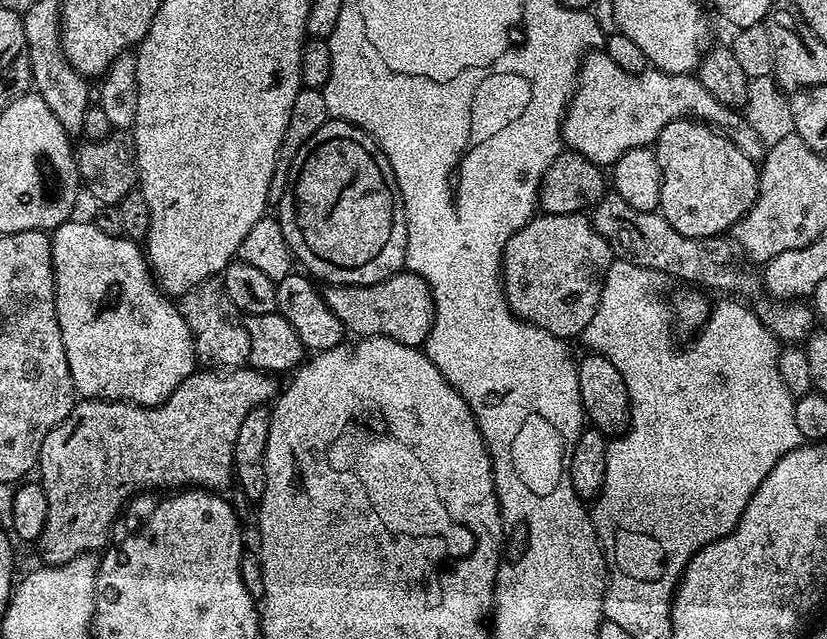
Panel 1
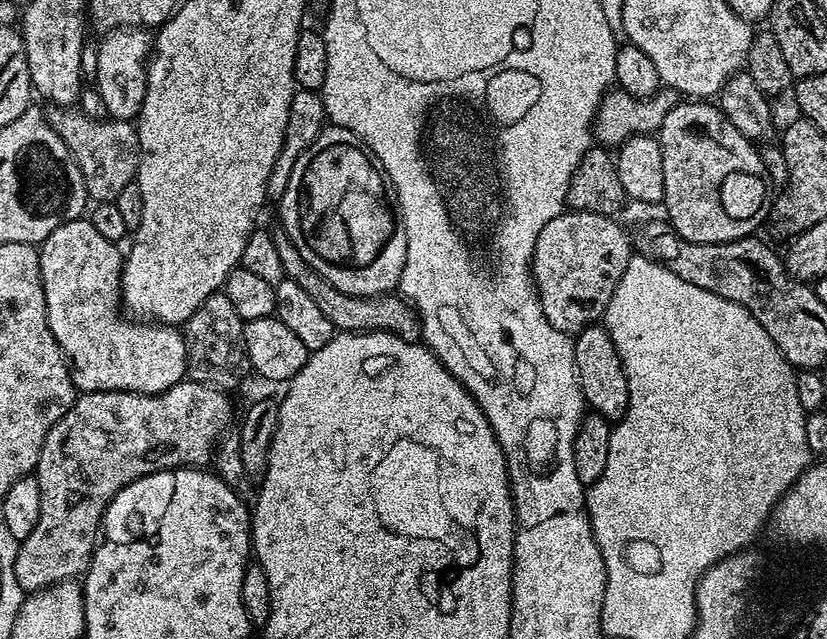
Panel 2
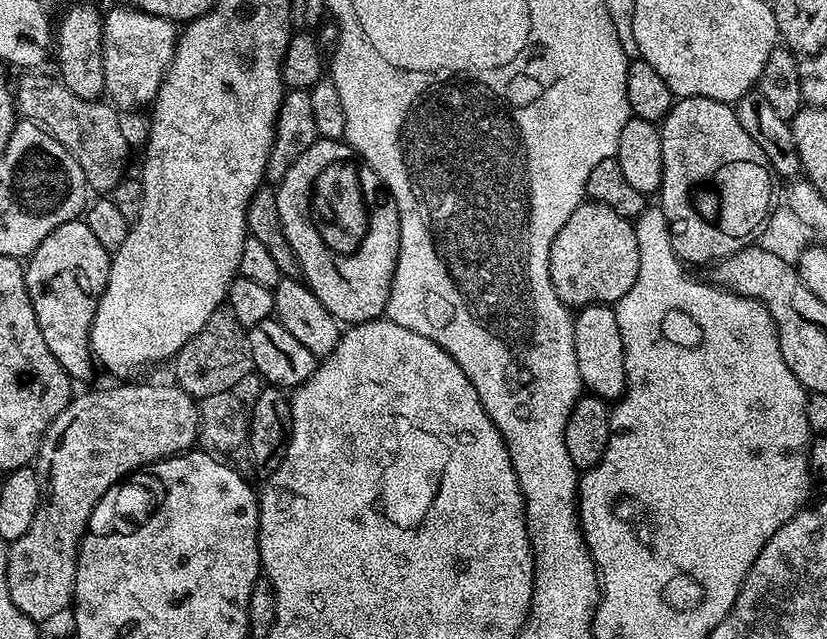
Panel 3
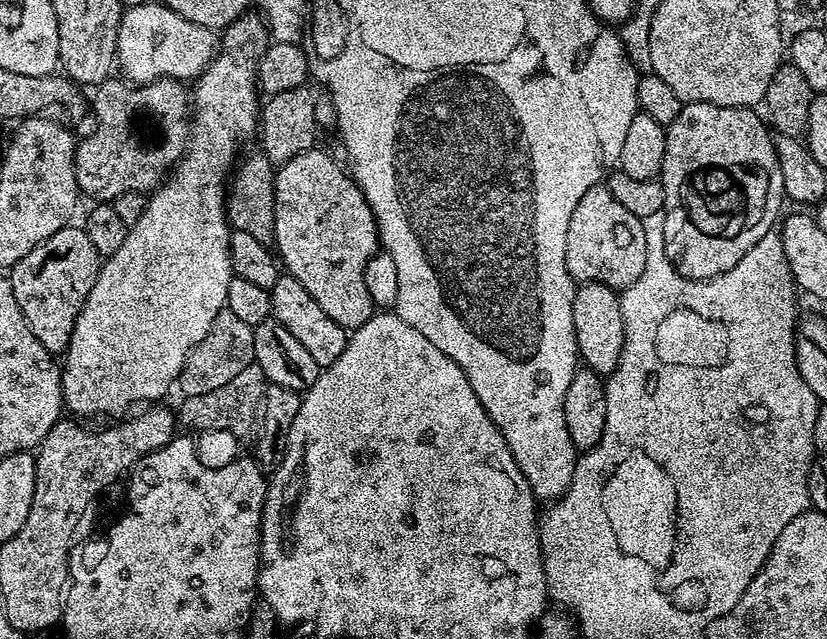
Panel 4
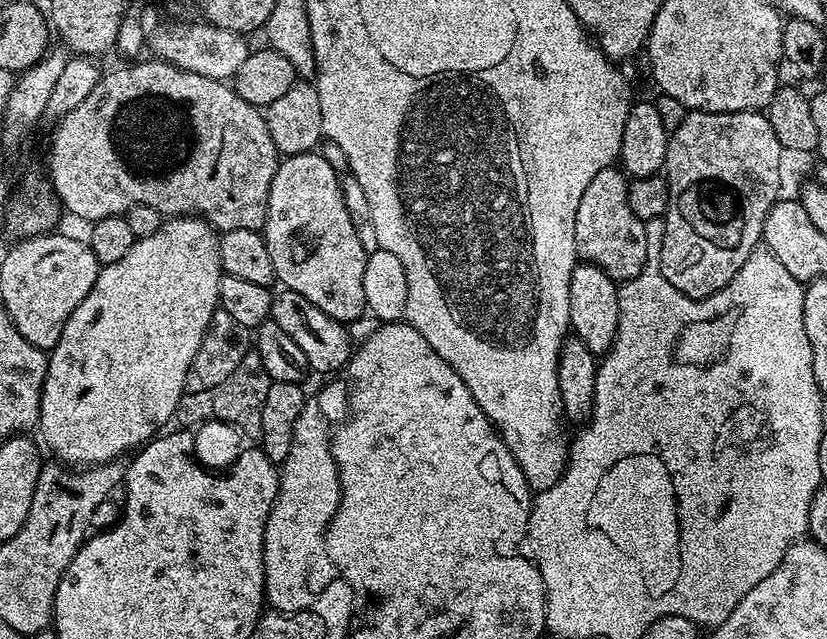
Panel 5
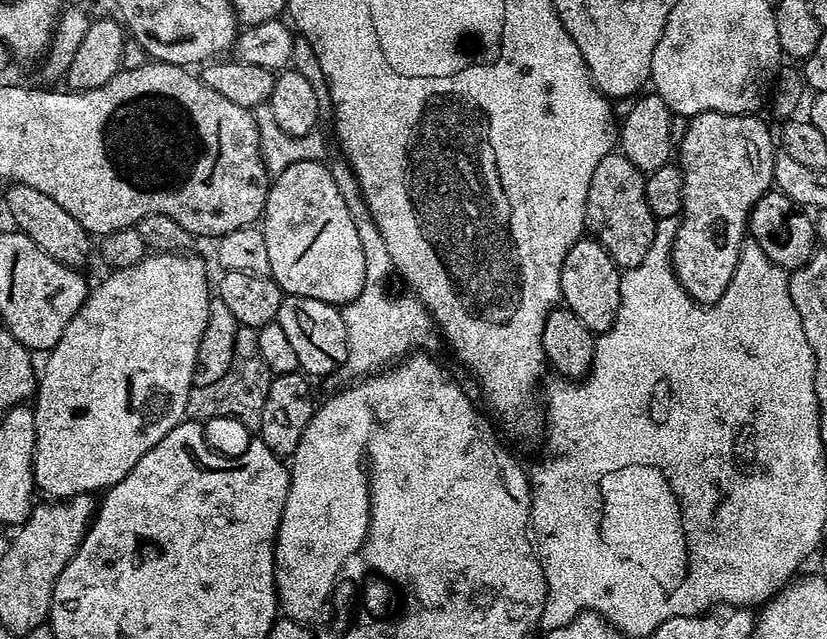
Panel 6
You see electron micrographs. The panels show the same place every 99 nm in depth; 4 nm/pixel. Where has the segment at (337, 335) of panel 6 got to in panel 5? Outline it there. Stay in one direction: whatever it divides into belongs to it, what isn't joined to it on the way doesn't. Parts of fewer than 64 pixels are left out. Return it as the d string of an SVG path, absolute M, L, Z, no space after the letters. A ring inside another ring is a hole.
M287 290L277 291L272 298L270 319L278 326L282 326L282 330L286 330L286 334L290 334L294 342L298 342L298 350L306 354L306 362L313 373L339 373L340 369L352 358L354 340L349 329L341 321L330 318L330 314L318 310L318 306L314 306L310 298L302 298L302 294Z

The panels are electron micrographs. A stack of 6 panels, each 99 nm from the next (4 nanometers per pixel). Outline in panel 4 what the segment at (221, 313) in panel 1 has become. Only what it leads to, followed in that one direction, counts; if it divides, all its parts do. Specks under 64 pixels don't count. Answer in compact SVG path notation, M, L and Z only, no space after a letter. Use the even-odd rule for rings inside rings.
M225 306L210 322L210 330L206 330L206 338L198 342L190 350L186 362L180 371L178 381L178 392L181 397L193 396L194 394L210 394L210 390L219 390L221 386L226 386L230 378L235 378L246 366L250 366L255 361L254 354L254 334L255 327L246 322L242 322Z

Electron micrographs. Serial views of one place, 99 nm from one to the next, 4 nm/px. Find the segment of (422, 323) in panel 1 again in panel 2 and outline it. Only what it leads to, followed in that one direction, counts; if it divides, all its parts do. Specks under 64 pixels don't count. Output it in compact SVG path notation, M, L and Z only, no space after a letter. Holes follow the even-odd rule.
M283 230L272 232L274 238L274 246L278 249L278 258L282 261L282 270L285 277L294 282L298 282L298 286L302 286L302 290L306 290L306 294L310 294L310 299L322 309L322 314L326 314L326 318L330 318L333 329L340 332L393 332L398 338L403 340L419 341L422 336L420 326L420 317L415 308L399 294L385 294L382 296L351 296L342 290L338 290L330 282L326 282L326 278L319 276L313 268L308 265L298 254L298 250L294 246L292 239L287 236Z

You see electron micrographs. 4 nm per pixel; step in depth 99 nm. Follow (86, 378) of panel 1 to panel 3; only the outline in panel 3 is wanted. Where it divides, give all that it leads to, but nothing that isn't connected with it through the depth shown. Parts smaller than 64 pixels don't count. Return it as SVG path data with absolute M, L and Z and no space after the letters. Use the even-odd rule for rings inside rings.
M77 218L58 226L32 251L27 257L24 270L24 281L30 294L30 302L34 306L34 314L38 318L38 326L42 330L42 338L46 338L46 346L50 346L50 354L58 358L58 366L66 370L66 374L73 381L79 382L91 374L94 369L92 345L88 342L88 335L92 329L92 319L104 287L108 281L108 266L110 254L94 238L90 226L83 219Z

